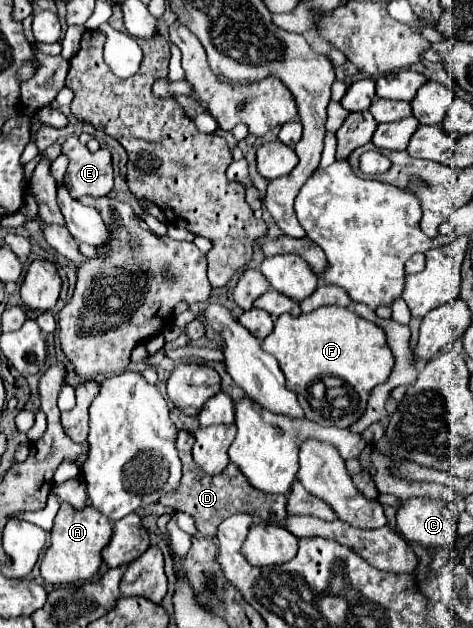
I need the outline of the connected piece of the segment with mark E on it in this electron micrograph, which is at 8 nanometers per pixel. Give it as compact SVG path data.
M77 136L67 138L63 144L63 154L69 156L69 168L65 174L65 184L73 198L81 196L107 196L113 190L113 166L111 154L105 148L89 152Z

